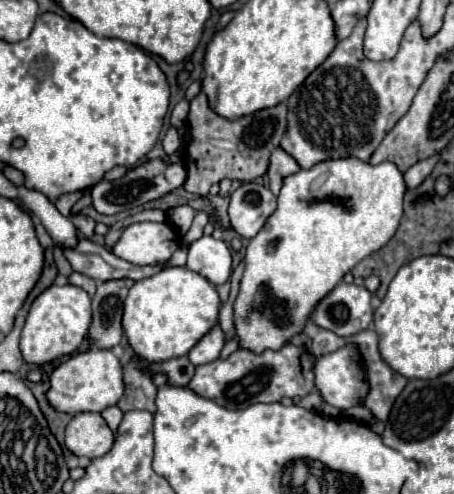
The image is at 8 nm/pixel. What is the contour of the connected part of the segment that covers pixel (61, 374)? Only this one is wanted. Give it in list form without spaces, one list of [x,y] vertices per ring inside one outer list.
[[[90,349],[86,353],[78,353],[58,369],[50,373],[50,403],[64,413],[76,415],[82,411],[104,411],[118,403],[124,395],[124,381],[122,381],[122,363],[118,357],[108,349]]]

